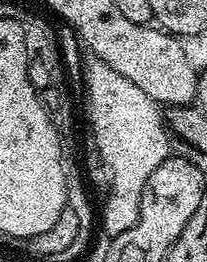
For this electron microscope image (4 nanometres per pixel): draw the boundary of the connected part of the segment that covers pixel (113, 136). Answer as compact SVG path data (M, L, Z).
M96 58L90 61L87 69L93 93L93 121L97 127L101 150L108 157L109 164L113 164L116 173L113 197L101 224L109 231L110 237L115 237L123 230L136 226L141 195L149 176L155 174L155 166L159 166L171 155L171 136L163 123L162 109L156 101L103 61Z

